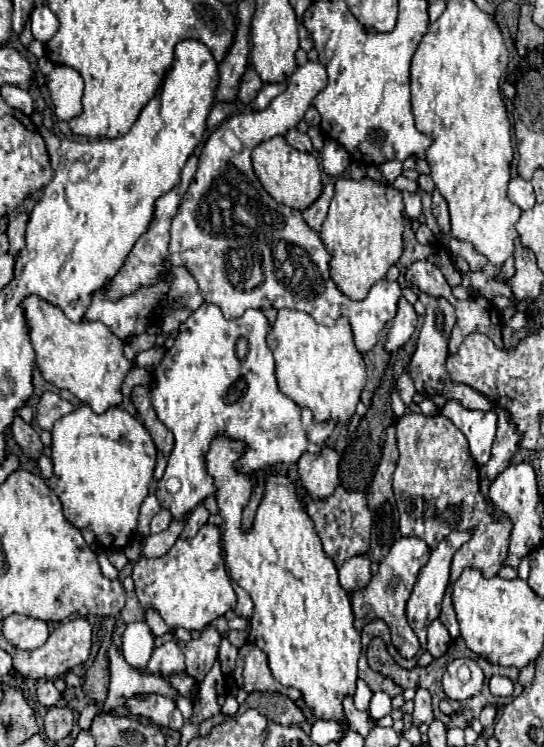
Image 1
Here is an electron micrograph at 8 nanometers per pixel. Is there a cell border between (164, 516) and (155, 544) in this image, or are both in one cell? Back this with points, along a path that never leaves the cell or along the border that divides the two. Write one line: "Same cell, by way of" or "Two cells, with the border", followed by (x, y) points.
Two cells, with the border (151, 534), (155, 535), (158, 533), (162, 533), (162, 531), (168, 529), (170, 523), (173, 520)

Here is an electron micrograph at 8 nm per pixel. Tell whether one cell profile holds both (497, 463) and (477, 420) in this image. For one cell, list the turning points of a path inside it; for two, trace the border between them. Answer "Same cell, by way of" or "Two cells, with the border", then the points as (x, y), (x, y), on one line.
Two cells, with the border (479, 467), (483, 467), (486, 463), (488, 463), (491, 457), (491, 448), (494, 439), (496, 438), (498, 428), (498, 416), (495, 408)

